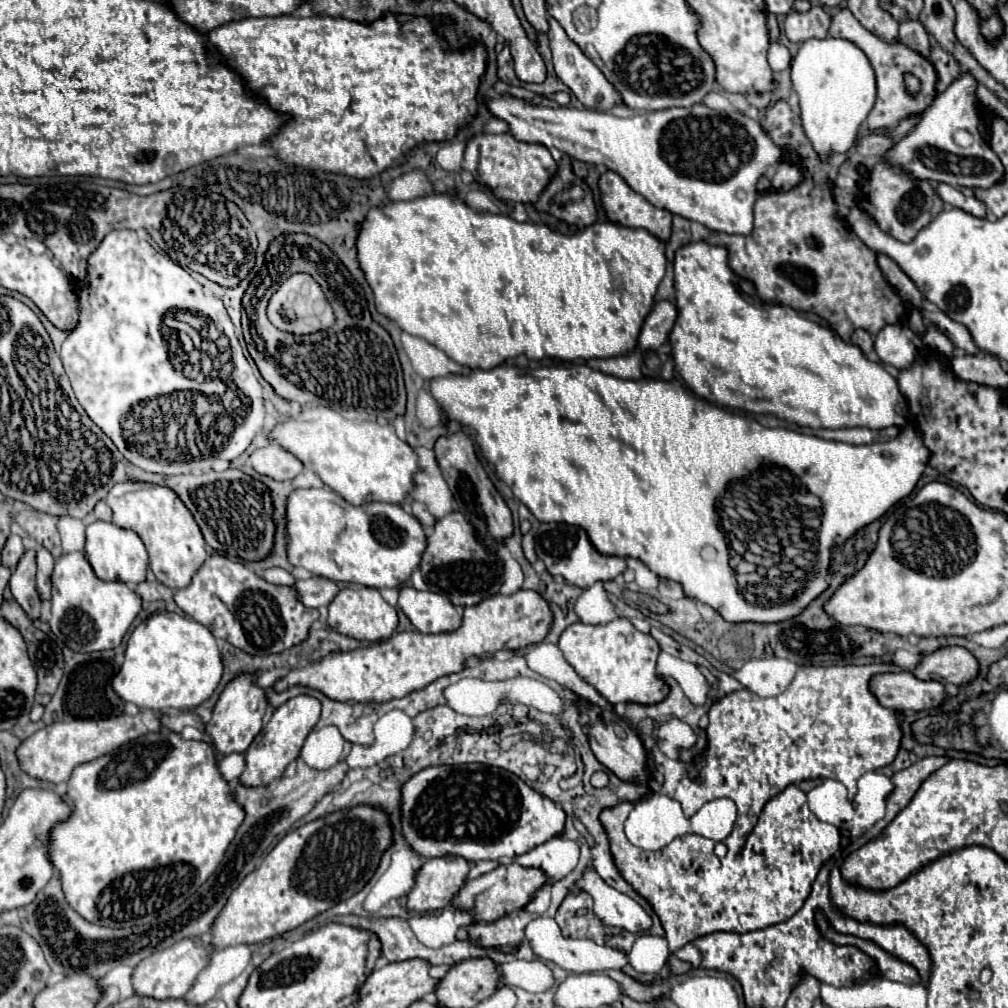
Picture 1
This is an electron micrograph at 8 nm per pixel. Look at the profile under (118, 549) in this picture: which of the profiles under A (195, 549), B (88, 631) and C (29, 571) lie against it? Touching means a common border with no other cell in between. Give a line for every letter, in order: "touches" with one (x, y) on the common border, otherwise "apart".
A: touches (139, 538)
B: touches (101, 578)
C: apart

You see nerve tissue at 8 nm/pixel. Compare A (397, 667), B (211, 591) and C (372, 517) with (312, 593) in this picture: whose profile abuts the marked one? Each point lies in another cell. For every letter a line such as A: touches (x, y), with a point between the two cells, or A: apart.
A: apart
B: touches (302, 602)
C: touches (324, 577)

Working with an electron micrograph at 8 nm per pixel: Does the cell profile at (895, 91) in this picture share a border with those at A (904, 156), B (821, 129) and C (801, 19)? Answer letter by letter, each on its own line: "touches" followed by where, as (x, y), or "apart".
A: touches (930, 104)
B: touches (869, 64)
C: touches (830, 24)

